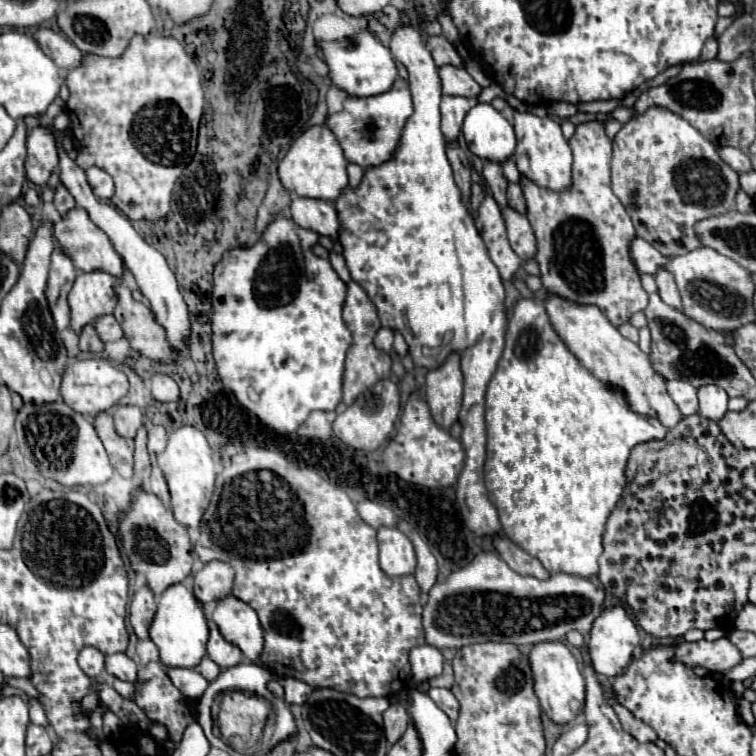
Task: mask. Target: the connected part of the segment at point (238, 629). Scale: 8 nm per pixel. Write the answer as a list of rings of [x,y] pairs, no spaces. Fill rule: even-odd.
[[[230,595],[216,603],[214,621],[222,637],[226,637],[226,641],[238,647],[246,659],[254,663],[260,661],[260,653],[264,649],[264,635],[258,615],[254,613],[254,609],[250,609],[250,605]]]

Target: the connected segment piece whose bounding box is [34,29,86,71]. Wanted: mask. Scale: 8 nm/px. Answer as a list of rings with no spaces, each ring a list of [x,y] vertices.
[[[38,29],[34,33],[34,37],[38,37],[38,41],[42,41],[42,49],[46,49],[46,53],[50,53],[50,57],[54,57],[54,63],[64,71],[72,71],[72,69],[80,67],[86,59],[84,51],[76,49],[76,45],[72,41],[68,41],[60,33],[54,33],[52,29]]]

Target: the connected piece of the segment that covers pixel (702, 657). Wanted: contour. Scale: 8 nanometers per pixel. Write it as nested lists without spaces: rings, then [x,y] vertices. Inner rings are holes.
[[[722,637],[718,641],[696,641],[696,643],[678,643],[676,647],[676,657],[686,661],[690,667],[704,667],[710,673],[726,673],[732,667],[742,663],[742,653],[740,649],[728,639]]]

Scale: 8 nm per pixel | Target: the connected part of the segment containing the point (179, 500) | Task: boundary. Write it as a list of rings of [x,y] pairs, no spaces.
[[[178,427],[170,431],[168,445],[164,453],[158,455],[158,465],[166,477],[168,489],[170,489],[170,505],[174,519],[184,527],[198,527],[202,513],[206,511],[206,505],[210,503],[214,482],[216,479],[216,468],[221,466],[214,457],[216,451],[210,451],[206,437],[194,429],[194,427]]]

